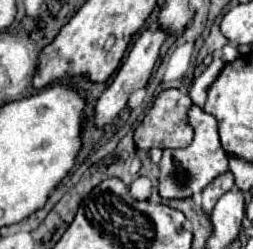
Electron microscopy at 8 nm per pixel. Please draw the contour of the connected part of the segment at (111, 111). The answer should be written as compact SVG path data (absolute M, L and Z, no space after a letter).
M153 25L151 29L147 29L147 31L141 33L141 37L135 41L133 49L129 51L127 59L123 61L121 69L117 71L115 79L111 81L111 85L101 93L101 97L99 97L97 103L95 103L93 125L95 125L97 129L103 129L105 125L109 125L109 123L117 117L117 113L127 105L129 95L131 95L135 89L141 89L141 87L147 85L147 81L149 81L149 77L151 77L151 71L153 71L153 65L155 65L155 61L157 61L157 57L159 57L159 47L163 45L163 41L165 41L165 33L163 33L157 25Z

